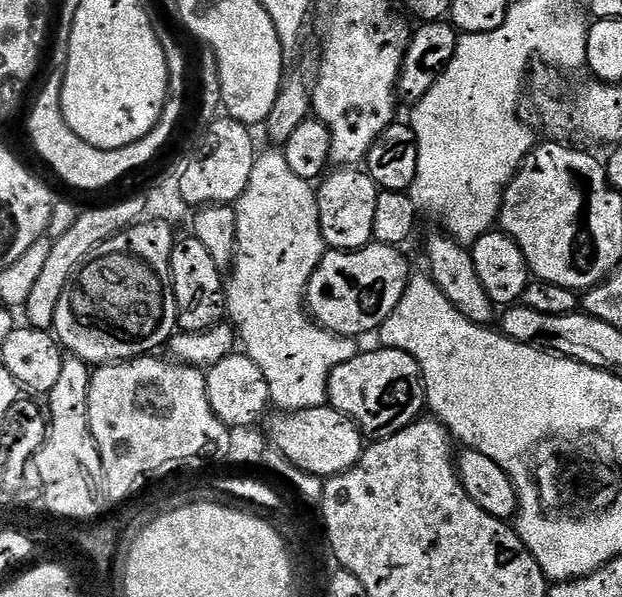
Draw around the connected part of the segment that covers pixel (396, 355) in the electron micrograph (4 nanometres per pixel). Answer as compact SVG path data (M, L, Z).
M376 348L370 353L358 352L356 357L347 359L347 363L339 363L339 367L335 367L335 371L331 371L327 398L328 404L332 408L352 419L362 434L369 439L390 437L403 431L418 420L422 416L421 409L423 411L426 408L424 379L421 378L419 363L415 363L415 359L411 359L409 353L398 349Z

